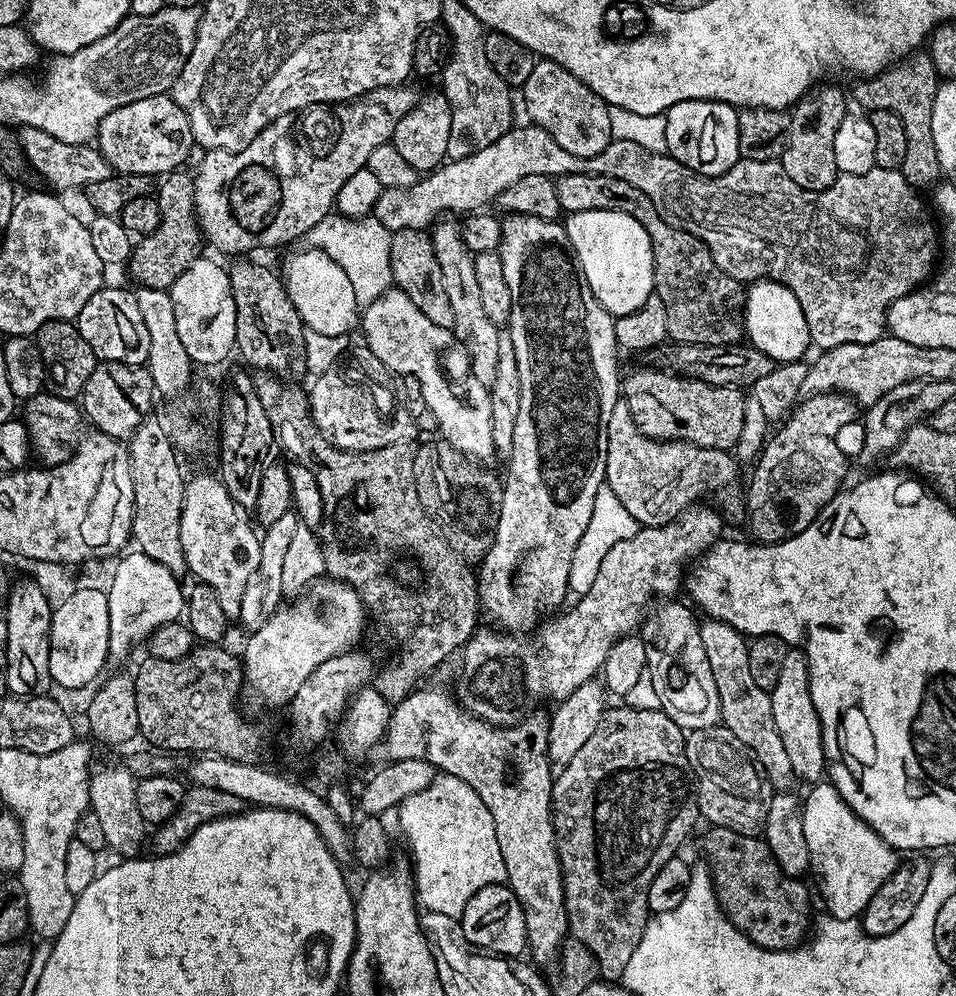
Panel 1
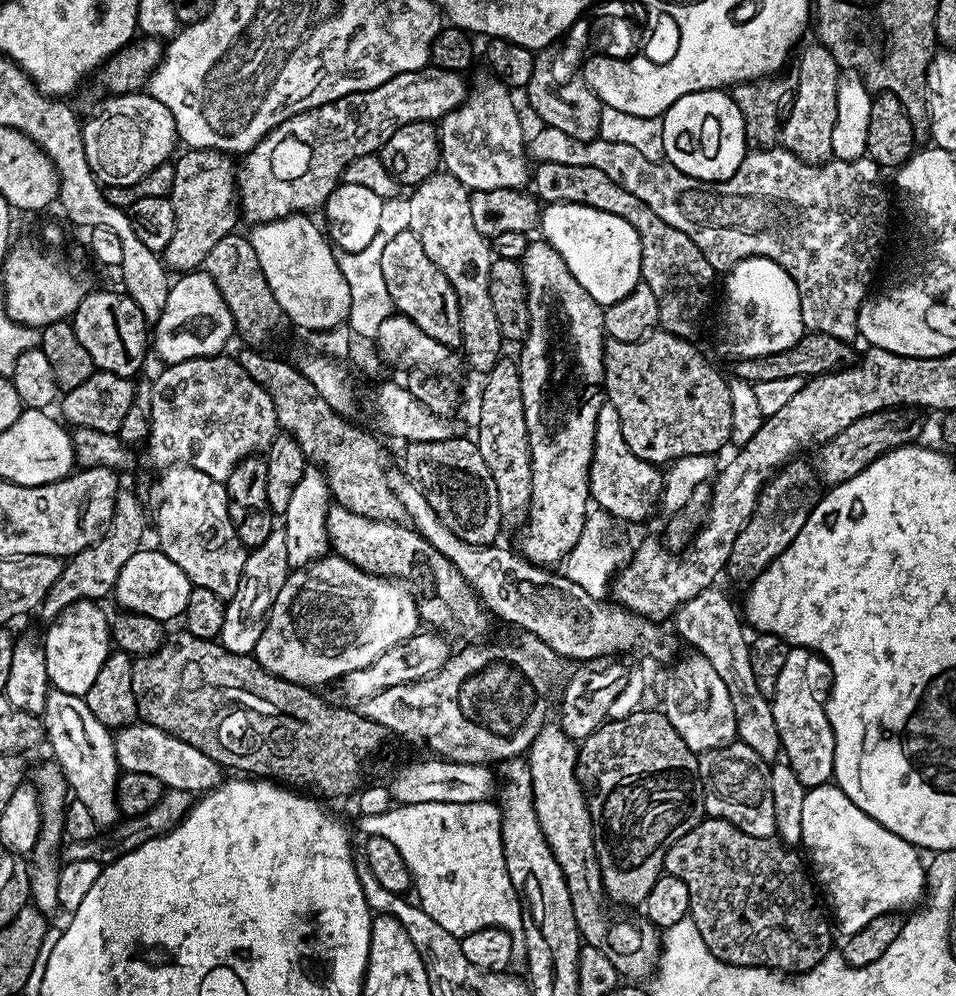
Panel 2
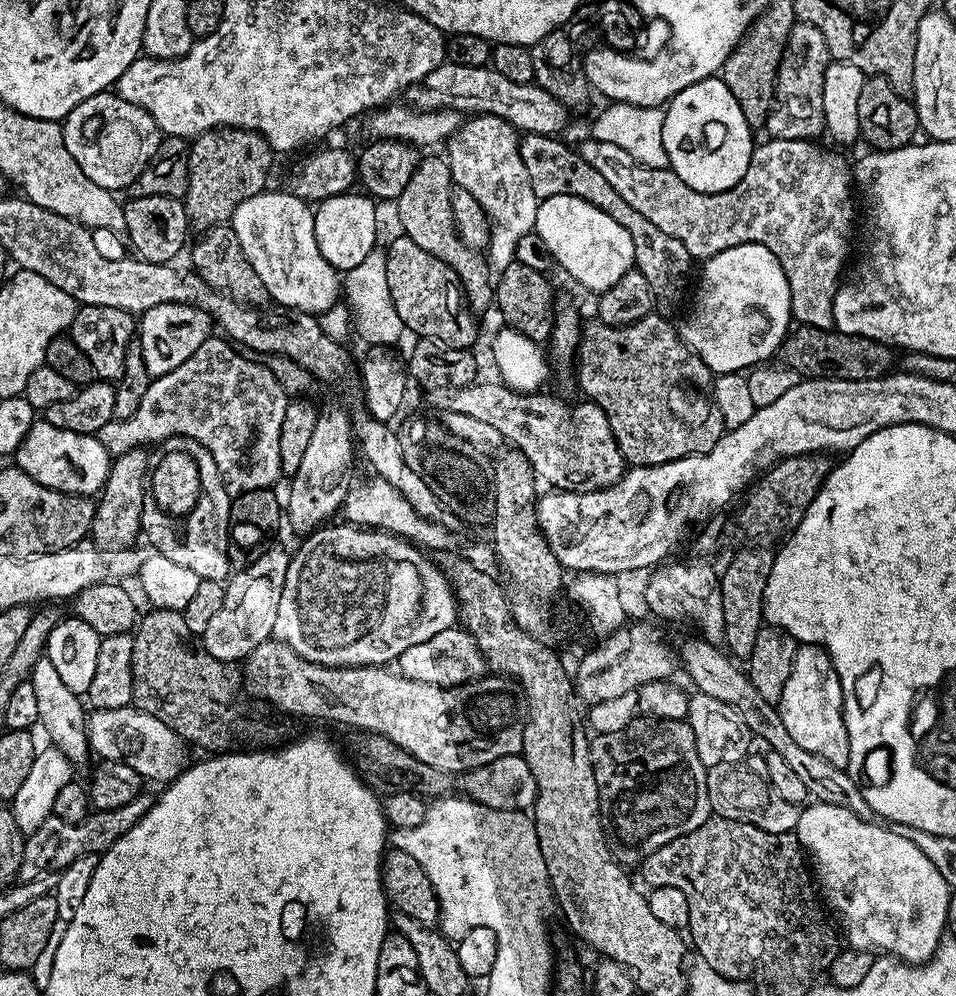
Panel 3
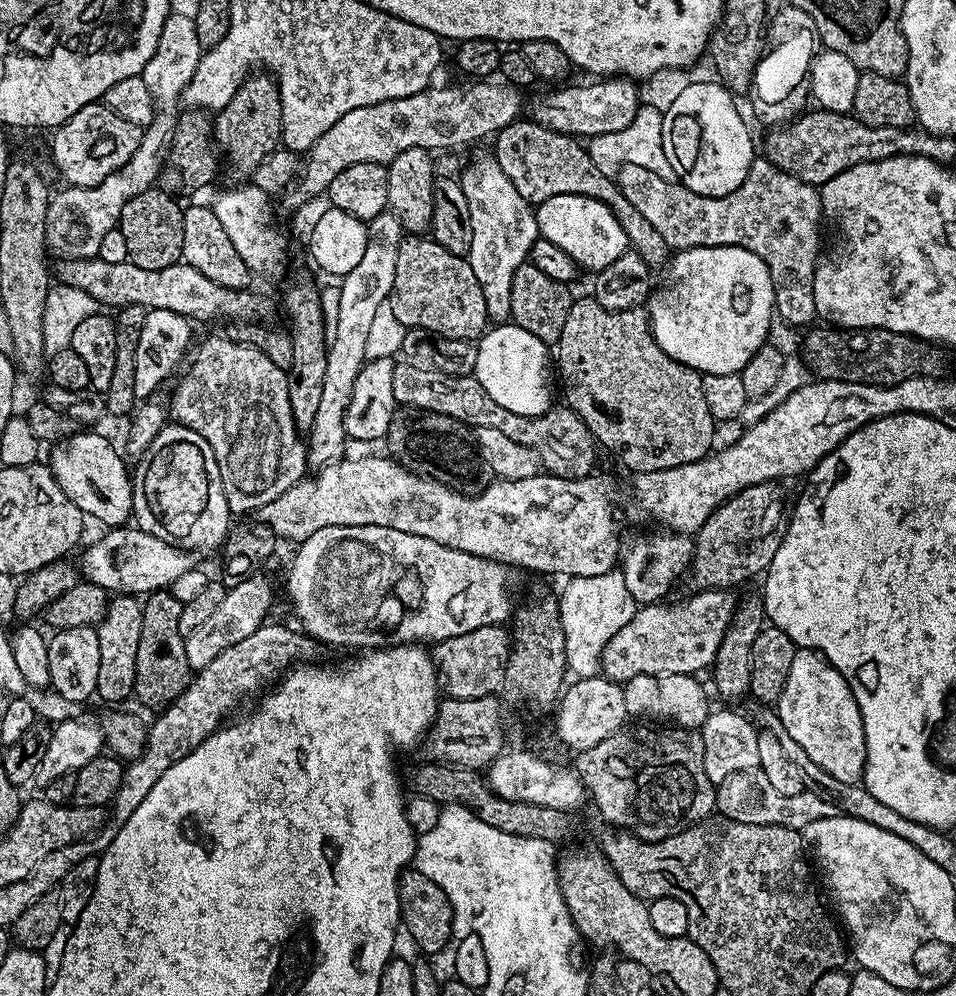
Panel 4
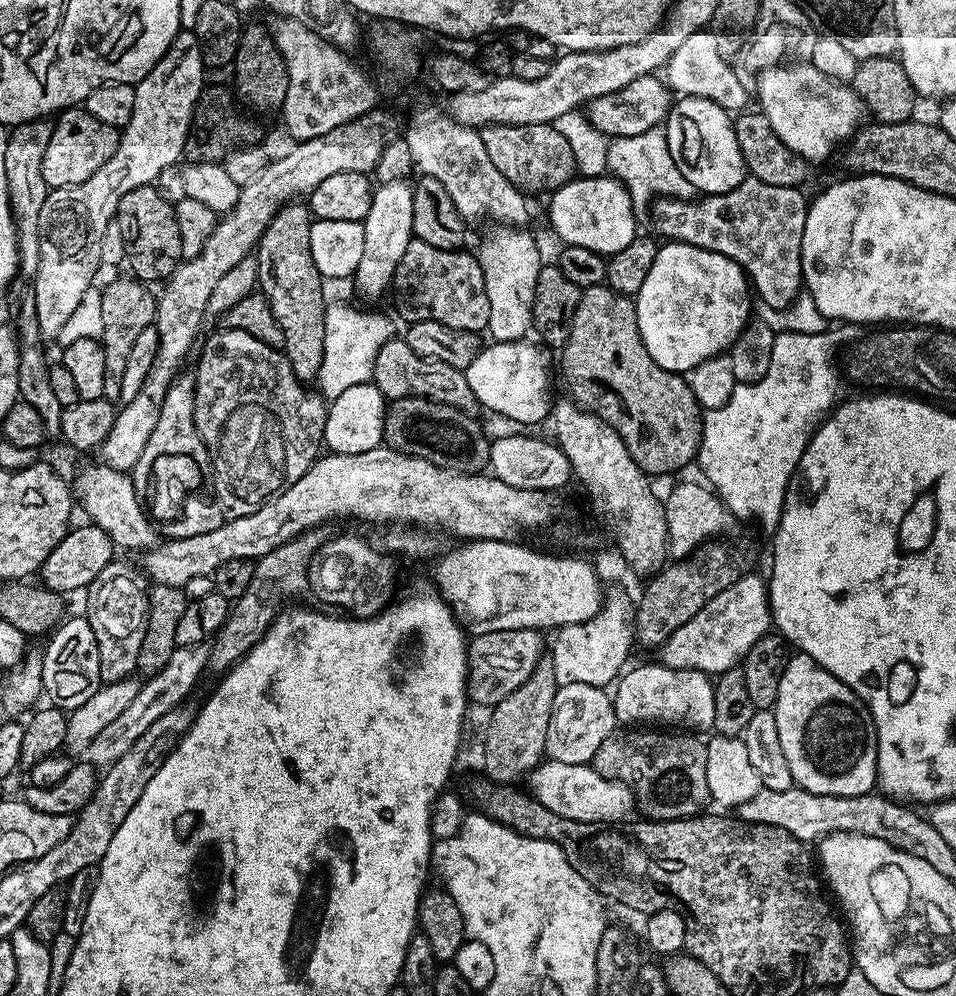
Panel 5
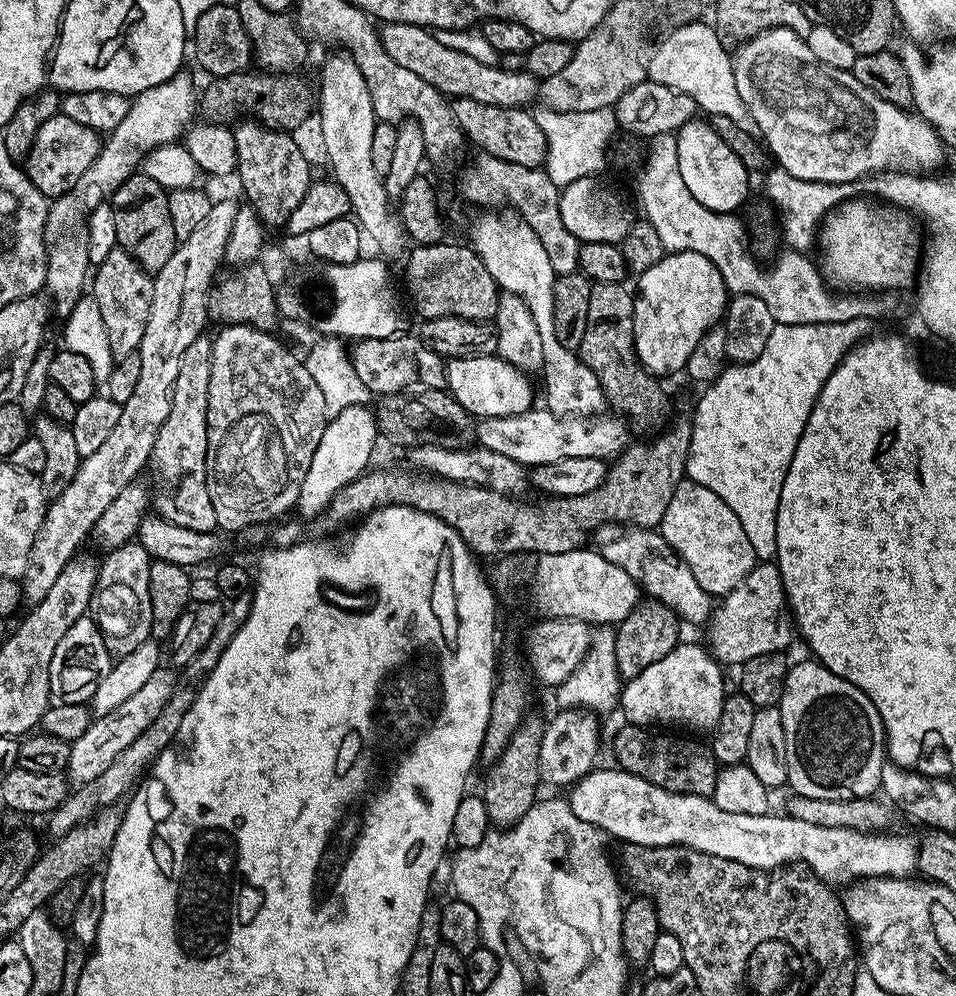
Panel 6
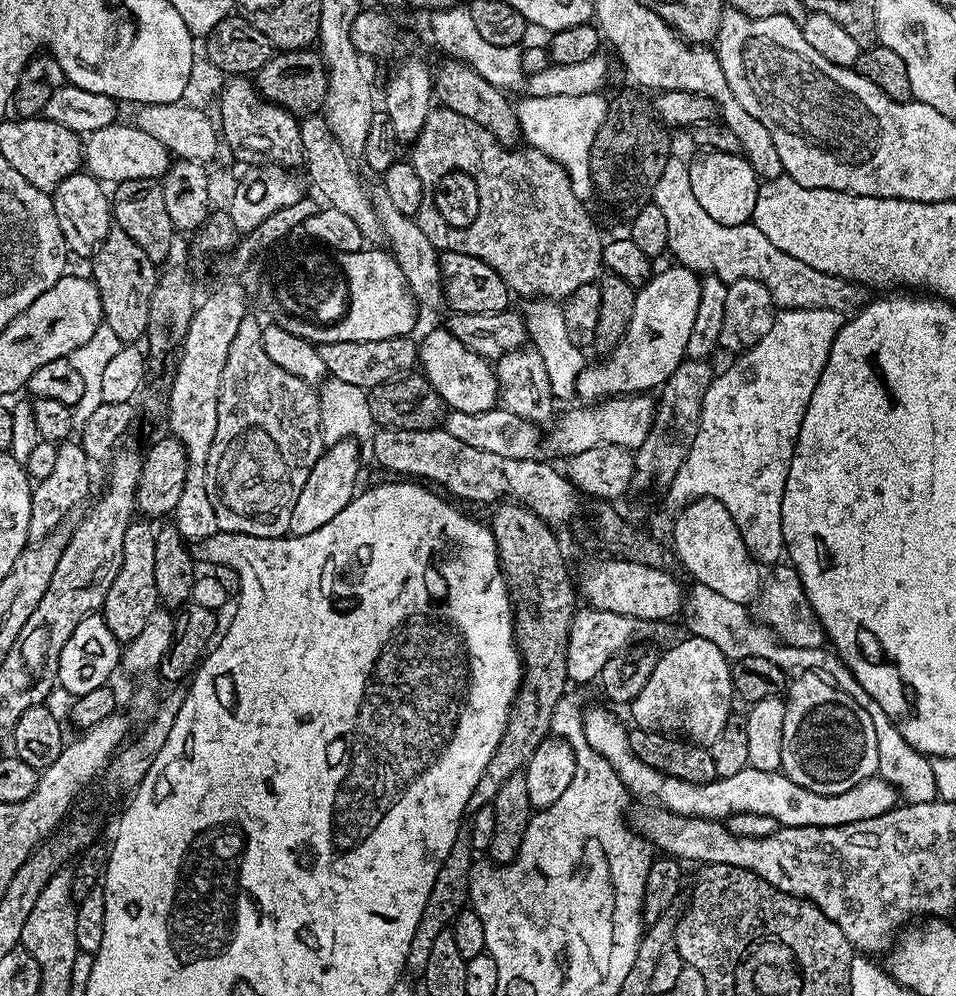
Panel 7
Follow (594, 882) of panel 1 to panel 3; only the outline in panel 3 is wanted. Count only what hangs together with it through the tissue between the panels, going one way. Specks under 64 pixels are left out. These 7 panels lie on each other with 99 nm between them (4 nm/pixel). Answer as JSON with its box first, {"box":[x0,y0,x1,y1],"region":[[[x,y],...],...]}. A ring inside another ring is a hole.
{"box":[590,718,713,865],"region":[[[637,718],[617,732],[599,733],[590,747],[600,787],[600,821],[618,863],[639,865],[666,842],[698,830],[713,815],[706,790],[708,769],[698,758],[687,719]]]}

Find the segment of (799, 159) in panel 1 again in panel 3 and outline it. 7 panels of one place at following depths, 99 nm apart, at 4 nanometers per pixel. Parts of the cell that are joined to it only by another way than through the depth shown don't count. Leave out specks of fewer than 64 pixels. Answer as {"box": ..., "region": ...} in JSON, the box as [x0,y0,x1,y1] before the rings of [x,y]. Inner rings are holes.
{"box":[766,22,830,141],"region":[[[803,22],[792,25],[788,35],[788,45],[780,59],[780,69],[776,71],[776,96],[784,101],[777,103],[768,113],[766,131],[773,140],[815,141],[819,132],[825,131],[824,111],[822,110],[822,84],[824,72],[828,69],[830,57],[826,38],[818,26]]]}

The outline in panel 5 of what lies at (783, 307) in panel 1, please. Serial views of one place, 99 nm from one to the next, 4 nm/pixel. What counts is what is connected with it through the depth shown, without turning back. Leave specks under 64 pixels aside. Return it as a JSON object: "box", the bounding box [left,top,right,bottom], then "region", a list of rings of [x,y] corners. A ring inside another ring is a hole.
{"box":[634,242,754,374],"region":[[[679,242],[661,243],[656,250],[654,266],[650,266],[650,274],[646,274],[646,282],[642,282],[642,290],[638,290],[634,297],[638,330],[646,350],[650,350],[650,358],[654,358],[662,370],[688,374],[704,360],[727,353],[738,334],[742,334],[749,320],[753,319],[752,296],[754,292],[747,272],[728,256]]]}

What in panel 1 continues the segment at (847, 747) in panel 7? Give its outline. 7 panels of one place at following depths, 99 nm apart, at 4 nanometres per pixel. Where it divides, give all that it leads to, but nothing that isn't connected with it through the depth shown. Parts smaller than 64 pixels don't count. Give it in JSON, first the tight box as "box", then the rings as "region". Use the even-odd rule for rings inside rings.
{"box":[770,650,826,781],"region":[[[789,650],[786,654],[786,662],[782,666],[782,675],[778,678],[778,686],[774,686],[770,695],[774,710],[774,723],[778,726],[778,734],[782,737],[786,754],[790,758],[790,766],[794,769],[797,781],[819,781],[826,772],[822,726],[818,714],[814,710],[814,702],[810,698],[808,659],[804,657],[803,651]]]}

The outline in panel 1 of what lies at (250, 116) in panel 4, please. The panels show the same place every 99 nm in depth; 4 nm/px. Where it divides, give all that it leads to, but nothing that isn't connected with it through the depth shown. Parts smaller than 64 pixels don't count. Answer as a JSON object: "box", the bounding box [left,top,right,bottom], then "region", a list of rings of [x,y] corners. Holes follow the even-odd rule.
{"box":[126,171,202,289],"region":[[[184,171],[169,172],[159,181],[155,193],[160,211],[158,230],[149,236],[139,237],[126,265],[127,271],[132,271],[133,278],[137,280],[135,283],[145,288],[171,289],[172,284],[178,282],[178,278],[201,255],[202,233],[194,202],[196,182],[191,171]]]}

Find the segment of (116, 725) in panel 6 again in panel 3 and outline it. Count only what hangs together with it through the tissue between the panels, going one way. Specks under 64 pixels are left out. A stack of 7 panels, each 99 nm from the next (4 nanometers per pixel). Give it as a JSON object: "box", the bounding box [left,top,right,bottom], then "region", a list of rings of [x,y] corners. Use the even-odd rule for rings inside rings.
{"box":[202,546,290,664],"region":[[[268,546],[259,554],[251,557],[248,563],[231,573],[230,579],[224,584],[222,606],[214,614],[214,618],[206,625],[202,635],[202,647],[214,658],[231,664],[243,661],[263,640],[269,639],[274,630],[274,622],[278,618],[278,598],[282,598],[282,586],[286,586],[286,570],[290,559],[289,553],[280,548]]]}

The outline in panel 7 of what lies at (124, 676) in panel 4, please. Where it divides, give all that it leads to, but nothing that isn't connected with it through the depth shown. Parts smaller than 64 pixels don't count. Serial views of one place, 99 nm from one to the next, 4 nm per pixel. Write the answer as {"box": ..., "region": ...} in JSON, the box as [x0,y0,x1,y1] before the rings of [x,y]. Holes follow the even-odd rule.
{"box":[102,522,158,642],"region":[[[133,522],[126,530],[126,538],[122,538],[122,566],[118,570],[118,578],[114,578],[114,586],[110,586],[110,594],[106,594],[102,615],[106,626],[110,626],[110,634],[121,642],[138,638],[150,614],[158,610],[156,587],[154,586],[154,546],[156,532],[148,522]]]}

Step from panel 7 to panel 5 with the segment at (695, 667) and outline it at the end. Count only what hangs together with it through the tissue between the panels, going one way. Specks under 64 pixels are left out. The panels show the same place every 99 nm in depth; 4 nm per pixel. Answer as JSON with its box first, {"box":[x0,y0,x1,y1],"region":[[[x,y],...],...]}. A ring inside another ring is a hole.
{"box":[611,662,714,730],"region":[[[653,662],[653,664],[640,664],[637,668],[629,667],[627,671],[623,673],[615,681],[614,689],[611,693],[612,705],[616,711],[617,721],[624,726],[667,726],[669,729],[684,729],[684,730],[700,730],[696,728],[706,728],[706,730],[712,728],[712,723],[714,722],[714,690],[712,689],[714,680],[713,677],[709,676],[706,672],[699,672],[698,670],[690,670],[689,668],[671,668],[665,664],[659,662]]]}

